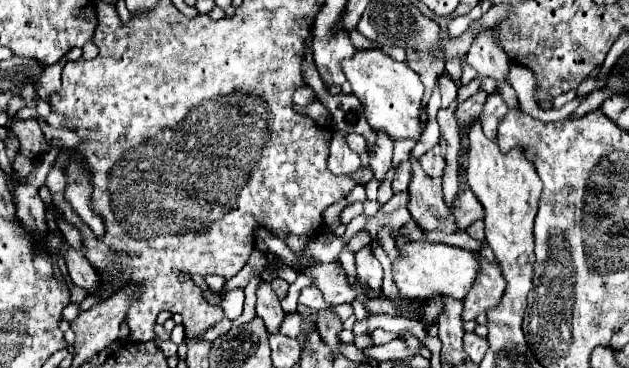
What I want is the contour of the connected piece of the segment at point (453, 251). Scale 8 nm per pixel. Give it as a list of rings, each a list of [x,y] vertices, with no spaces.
[[[408,242],[400,252],[400,258],[392,264],[392,272],[402,296],[418,296],[430,300],[432,296],[448,294],[458,300],[464,300],[472,290],[476,276],[480,274],[480,258],[474,252],[462,250],[458,246],[438,242]]]

